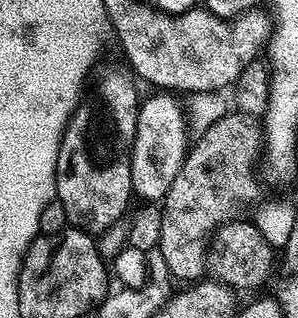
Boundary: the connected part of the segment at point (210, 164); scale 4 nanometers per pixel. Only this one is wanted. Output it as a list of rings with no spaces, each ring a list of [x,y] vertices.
[[[228,113],[220,121],[216,121],[213,125],[204,132],[201,132],[197,136],[198,139],[193,140],[192,146],[187,150],[186,159],[180,165],[180,173],[176,173],[176,181],[172,181],[172,189],[168,189],[166,198],[161,200],[160,206],[162,208],[162,228],[160,229],[160,241],[156,248],[157,254],[162,254],[162,263],[175,275],[178,279],[190,279],[186,281],[198,281],[207,274],[206,269],[206,249],[208,246],[208,236],[213,234],[215,228],[222,226],[223,223],[227,222],[235,214],[234,211],[238,207],[238,203],[242,203],[245,199],[250,199],[254,195],[254,171],[256,175],[256,163],[254,167],[254,158],[259,158],[260,152],[264,147],[264,135],[261,130],[258,131],[253,127],[253,122],[248,121],[247,116],[240,115],[237,113]]]

